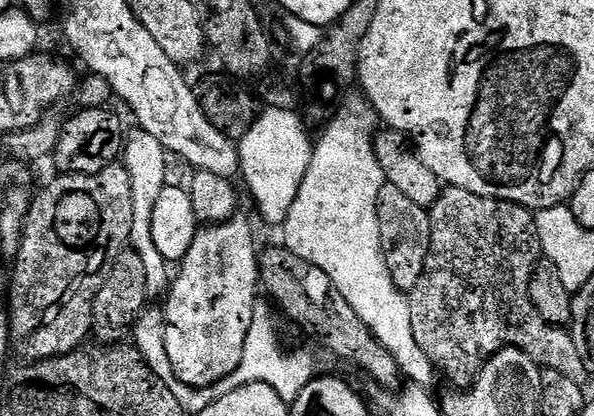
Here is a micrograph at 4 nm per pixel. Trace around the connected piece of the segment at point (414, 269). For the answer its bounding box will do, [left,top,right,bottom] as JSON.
[377,182,430,294]

